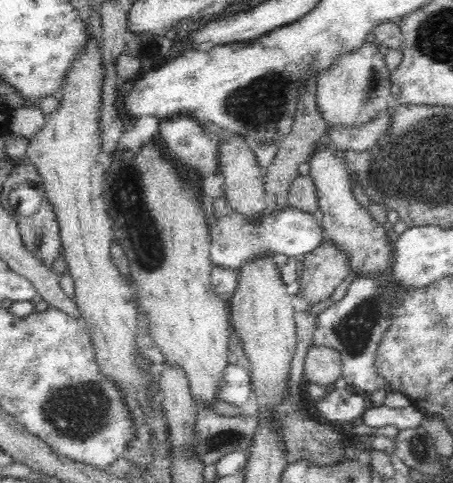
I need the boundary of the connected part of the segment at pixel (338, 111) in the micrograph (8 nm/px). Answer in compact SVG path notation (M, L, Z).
M360 44L350 52L340 53L318 74L316 103L318 113L325 122L325 136L328 136L327 132L338 123L359 125L387 110L388 102L393 97L390 89L393 82L392 71L383 64L383 58L374 44Z

